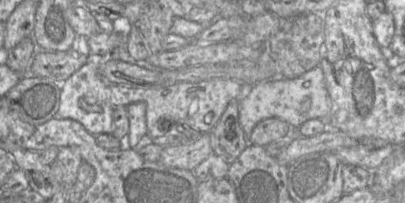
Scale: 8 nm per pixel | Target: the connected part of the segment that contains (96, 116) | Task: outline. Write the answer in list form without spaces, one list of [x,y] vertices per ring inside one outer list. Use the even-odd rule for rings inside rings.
[[[91,55],[88,61],[67,80],[61,83],[60,103],[55,118],[73,119],[92,135],[112,134],[114,131],[113,109],[110,101],[110,88],[99,75],[99,67],[112,55]]]

